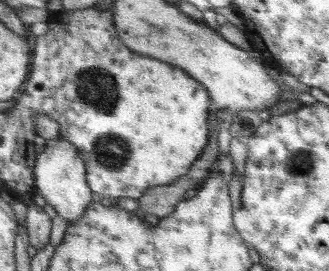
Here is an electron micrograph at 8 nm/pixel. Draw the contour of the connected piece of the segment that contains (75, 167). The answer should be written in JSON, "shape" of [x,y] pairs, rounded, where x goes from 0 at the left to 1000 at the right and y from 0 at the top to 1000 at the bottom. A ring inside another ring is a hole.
{"shape":[[[179,498],[167,517],[140,517],[137,546],[119,568],[106,568],[106,583],[106,690],[131,716],[137,753],[155,756],[207,823],[234,812],[277,742],[292,734],[258,657],[258,598],[240,576],[234,539]]]}

